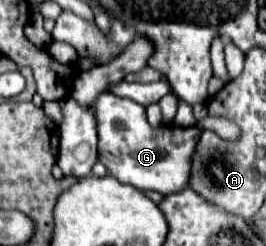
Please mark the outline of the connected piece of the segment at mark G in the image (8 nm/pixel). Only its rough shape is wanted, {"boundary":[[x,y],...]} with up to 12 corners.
{"boundary":[[115,94],[93,112],[111,176],[165,196],[189,188],[197,126],[153,128]]}

